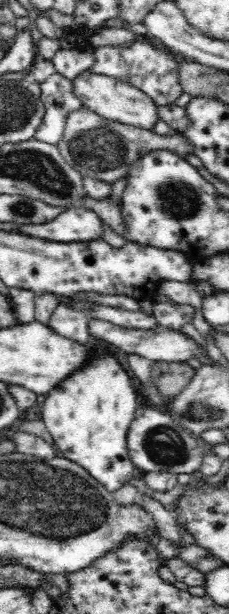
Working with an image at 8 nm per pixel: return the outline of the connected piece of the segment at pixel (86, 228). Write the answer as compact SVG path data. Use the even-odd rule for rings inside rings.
M82 206L66 208L54 220L44 224L21 224L18 232L63 243L103 239L103 220Z

